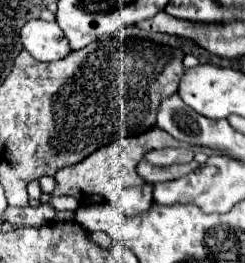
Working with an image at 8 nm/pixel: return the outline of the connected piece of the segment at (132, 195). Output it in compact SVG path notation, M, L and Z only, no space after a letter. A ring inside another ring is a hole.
M147 183L143 187L135 187L135 189L125 189L123 201L121 201L121 211L125 213L125 217L135 217L135 215L147 213L149 207L153 205L151 191L153 191L151 183Z

